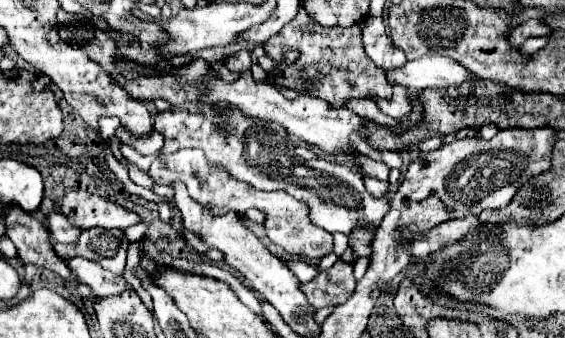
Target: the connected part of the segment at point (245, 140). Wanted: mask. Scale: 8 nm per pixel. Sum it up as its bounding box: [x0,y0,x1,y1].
[155,102,385,236]

